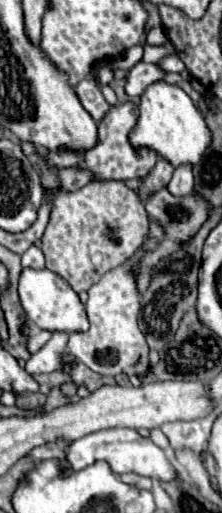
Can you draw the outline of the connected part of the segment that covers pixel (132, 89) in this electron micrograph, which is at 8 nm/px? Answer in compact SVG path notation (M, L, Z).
M138 62L126 76L126 84L124 84L124 92L128 96L140 96L148 84L156 82L156 80L162 80L164 78L164 72L156 66L156 64L144 64L144 62Z

